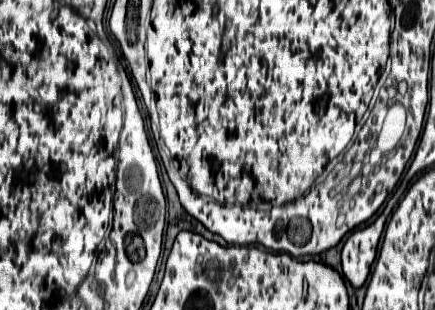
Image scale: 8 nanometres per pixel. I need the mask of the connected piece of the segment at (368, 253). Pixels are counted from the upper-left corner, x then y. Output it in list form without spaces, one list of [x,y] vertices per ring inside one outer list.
[[[393,211],[382,213],[367,227],[355,229],[341,251],[341,263],[343,263],[343,275],[353,287],[361,287],[369,275],[371,263],[377,255],[379,237],[383,233],[388,218]]]

